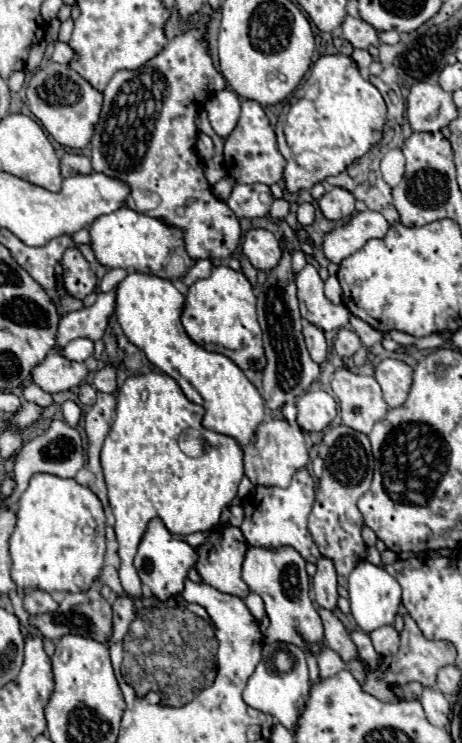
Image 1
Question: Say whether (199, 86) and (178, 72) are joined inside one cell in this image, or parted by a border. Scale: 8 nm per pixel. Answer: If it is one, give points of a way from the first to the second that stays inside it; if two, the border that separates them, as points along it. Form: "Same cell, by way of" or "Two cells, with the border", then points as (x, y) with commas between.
Same cell, by way of (186, 76)

